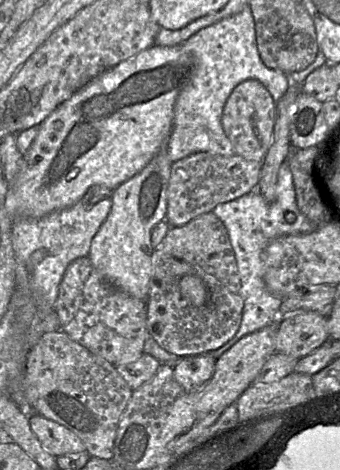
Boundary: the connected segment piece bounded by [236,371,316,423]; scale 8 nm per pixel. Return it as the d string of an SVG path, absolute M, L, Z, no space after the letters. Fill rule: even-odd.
M293 371L271 383L253 382L236 401L239 421L283 411L314 397L309 374Z

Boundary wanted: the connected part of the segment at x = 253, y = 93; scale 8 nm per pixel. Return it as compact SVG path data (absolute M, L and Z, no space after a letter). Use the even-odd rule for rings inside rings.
M245 80L233 89L223 109L222 125L236 155L247 160L263 161L272 140L275 110L276 101L258 80Z

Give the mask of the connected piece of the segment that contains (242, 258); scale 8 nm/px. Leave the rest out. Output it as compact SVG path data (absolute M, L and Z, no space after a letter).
M284 161L278 171L278 177L277 177L277 183L276 183L276 196L275 196L275 200L274 202L267 202L264 197L257 191L257 190L253 190L247 194L242 195L239 198L236 198L234 200L228 201L228 202L224 202L224 203L220 203L218 204L212 211L224 224L228 235L229 235L229 239L230 239L230 243L235 255L235 259L236 259L236 264L237 264L237 269L238 269L238 274L240 277L240 282L241 282L241 296L243 297L243 312L242 312L242 318L241 318L241 323L240 326L236 332L236 334L229 340L227 341L224 345L222 345L221 347L219 347L218 349L215 349L211 352L208 353L203 353L203 354L210 354L212 356L214 356L215 358L219 358L225 351L227 351L230 347L232 347L238 340L242 339L244 336L251 334L253 332L256 332L268 325L271 324L275 324L277 323L277 321L279 320L279 307L281 305L282 302L282 298L280 298L279 296L273 294L266 286L264 278L263 278L263 252L265 250L265 248L268 246L268 244L280 237L280 236L284 236L284 235L301 235L301 234L308 234L313 232L314 230L317 229L318 224L310 221L298 208L297 203L296 203L296 196L295 196L295 189L294 189L294 184L293 184L293 178L292 178L292 173L290 170L290 167L287 163L287 161Z

